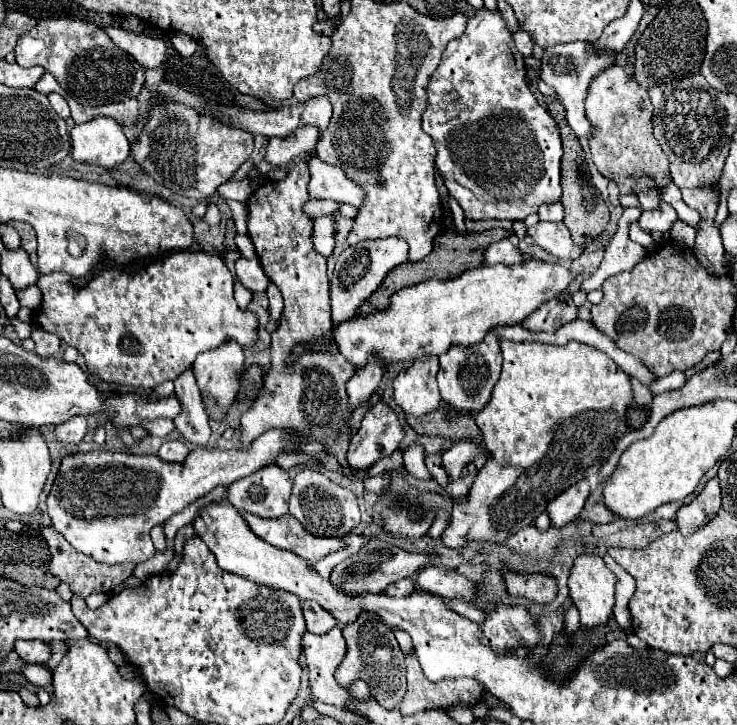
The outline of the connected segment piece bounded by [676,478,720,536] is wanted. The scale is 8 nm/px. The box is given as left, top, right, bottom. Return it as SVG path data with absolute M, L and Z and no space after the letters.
M712 478L706 482L704 490L690 504L678 510L676 516L678 530L684 536L690 536L702 526L706 526L718 514L718 510L720 510L720 486L718 478Z

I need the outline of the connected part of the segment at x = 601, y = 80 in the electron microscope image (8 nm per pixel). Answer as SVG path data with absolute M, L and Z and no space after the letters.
M608 66L604 68L598 76L592 78L590 86L588 86L588 94L584 100L586 106L586 116L592 122L592 126L596 126L596 134L590 140L590 150L592 150L592 160L598 166L598 170L614 180L620 186L620 194L638 194L642 190L652 190L652 188L664 188L672 178L668 174L668 158L664 158L664 152L660 150L654 134L652 134L652 104L650 98L646 94L646 90L634 80L630 78L624 68L620 66Z

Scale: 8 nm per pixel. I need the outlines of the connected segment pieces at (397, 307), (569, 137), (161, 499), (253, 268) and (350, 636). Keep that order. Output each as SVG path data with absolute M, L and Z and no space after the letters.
M526 260L518 266L480 266L474 270L466 270L462 276L452 280L426 280L416 286L402 288L398 294L392 296L392 304L378 314L366 316L366 318L354 318L352 322L344 322L332 332L332 340L338 344L340 352L352 366L364 366L372 354L378 352L380 358L384 358L388 364L396 360L416 360L420 356L438 356L448 350L452 344L476 344L482 342L486 332L490 332L496 326L514 326L522 324L526 316L530 316L534 310L538 310L544 302L560 296L572 282L576 280L576 274L560 264L552 264L546 260Z
M548 98L546 104L548 104L548 112L558 122L562 144L564 144L564 156L562 156L562 188L564 188L564 194L560 198L560 202L562 202L562 206L566 210L564 224L572 232L572 240L574 242L582 242L584 234L600 236L604 232L604 228L608 224L608 206L604 204L602 196L598 194L598 190L594 188L594 184L590 180L588 164L584 162L584 150L582 150L582 146L580 146L574 130L566 122L566 110L564 110L564 106L556 98Z
M274 428L260 434L248 448L194 448L184 464L164 462L158 456L136 456L128 452L78 452L62 458L62 466L48 494L48 514L52 526L70 542L72 548L86 554L96 562L106 564L140 564L154 556L150 530L156 524L164 524L172 514L182 512L188 504L206 496L216 486L228 486L244 476L258 472L262 466L272 464L290 446L300 446L302 436L294 430Z
M240 258L236 262L236 276L252 292L264 292L266 286L268 286L268 276L264 274L264 270L262 270L262 266L260 266L258 260Z
M358 618L354 626L342 626L344 638L348 644L348 654L336 670L336 682L348 688L354 680L364 680L370 686L370 694L376 698L380 706L396 708L404 694L406 694L406 668L404 668L404 654L388 626L384 622L376 622L376 618Z

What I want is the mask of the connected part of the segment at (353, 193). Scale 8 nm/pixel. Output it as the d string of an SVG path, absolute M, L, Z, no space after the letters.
M312 158L310 162L310 194L314 200L338 200L352 206L364 204L364 190L350 180L342 168Z

